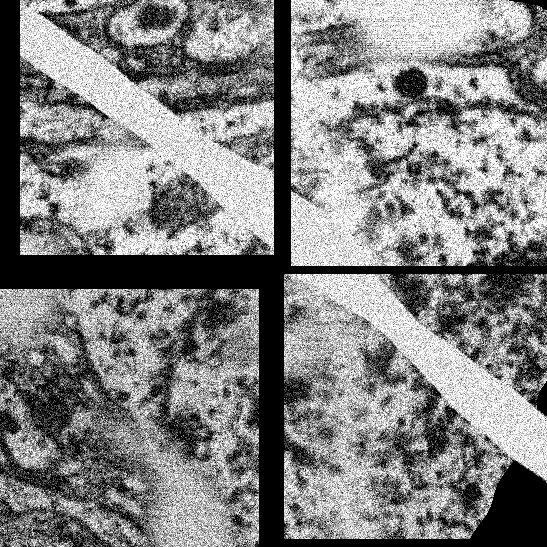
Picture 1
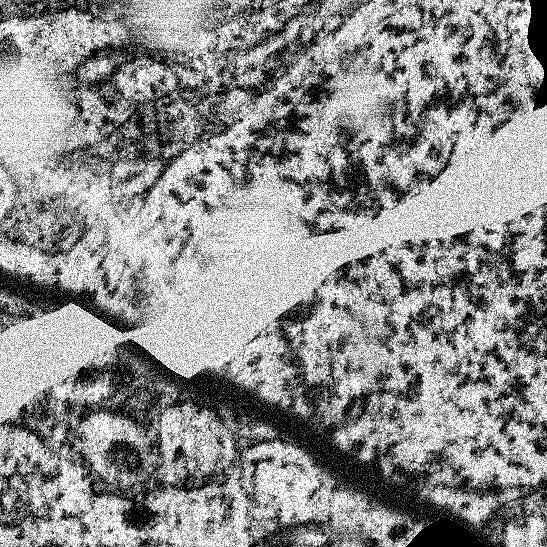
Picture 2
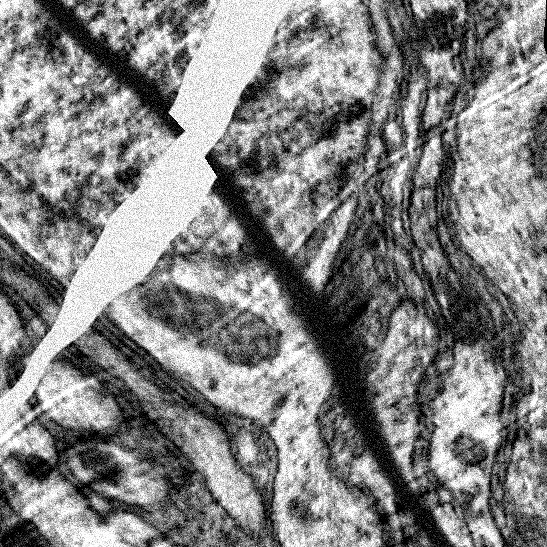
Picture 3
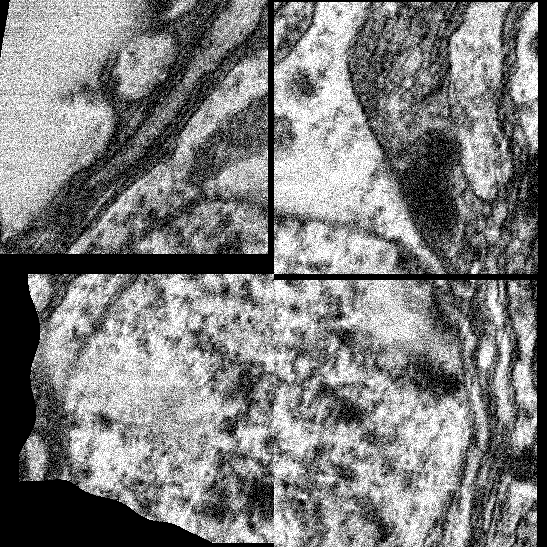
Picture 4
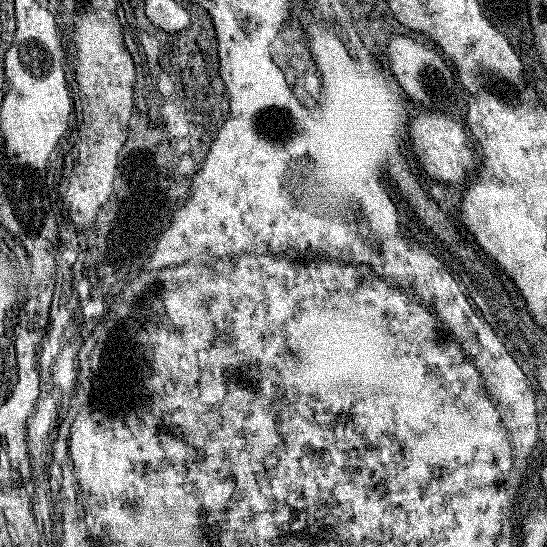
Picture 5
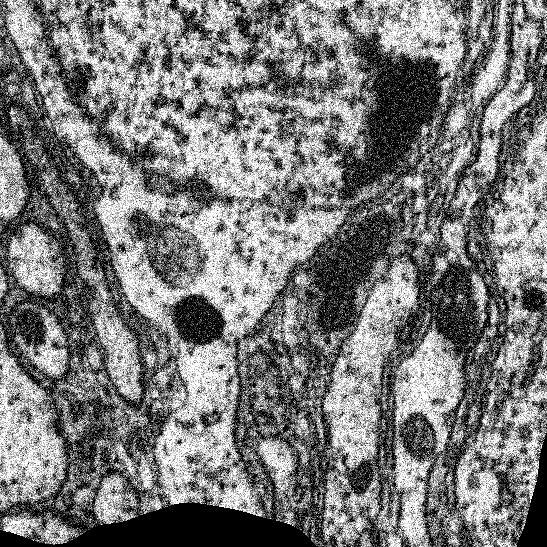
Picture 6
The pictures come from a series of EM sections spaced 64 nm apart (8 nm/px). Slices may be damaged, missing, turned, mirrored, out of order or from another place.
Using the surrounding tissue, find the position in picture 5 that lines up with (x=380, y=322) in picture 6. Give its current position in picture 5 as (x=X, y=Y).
(x=95, y=164)

